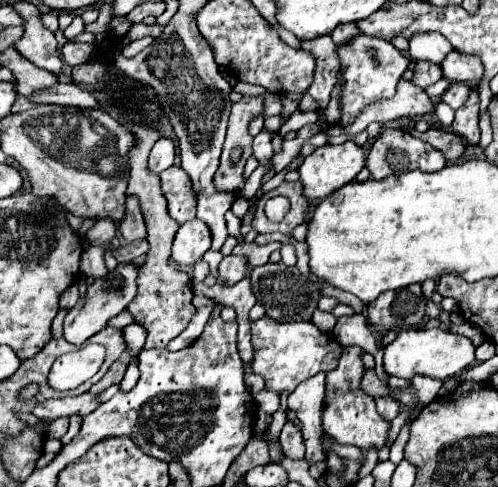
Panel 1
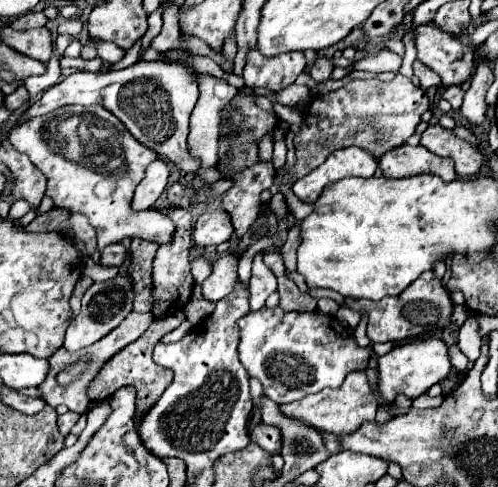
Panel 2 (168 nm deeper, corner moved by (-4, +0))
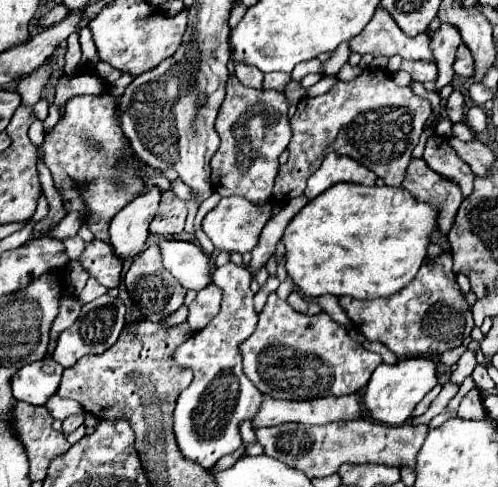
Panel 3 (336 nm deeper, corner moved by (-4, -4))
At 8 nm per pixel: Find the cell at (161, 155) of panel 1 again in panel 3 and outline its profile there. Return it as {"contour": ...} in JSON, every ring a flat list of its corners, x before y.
{"contour":[[151,187,141,193,129,205,125,205,109,225,109,243,113,245,115,255,121,259,135,257,145,249,147,229,157,213,157,205,161,199,161,189]]}

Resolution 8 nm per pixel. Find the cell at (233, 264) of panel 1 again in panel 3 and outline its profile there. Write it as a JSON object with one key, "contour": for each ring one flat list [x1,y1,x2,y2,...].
{"contour":[[211,283,205,289,201,289,195,301,189,305,187,323,191,325,193,331,201,331,219,313,219,307,221,307,221,289,217,289,217,285]]}

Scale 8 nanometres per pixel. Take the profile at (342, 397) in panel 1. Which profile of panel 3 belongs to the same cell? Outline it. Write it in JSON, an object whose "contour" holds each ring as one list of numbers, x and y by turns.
{"contour":[[361,391,343,395,343,397,319,397,313,401,281,401,281,399,271,399,265,397,259,413,253,419,255,427,273,427,281,423,305,423,305,425,327,425,333,421,347,421,347,419,361,419,363,409,361,409]]}

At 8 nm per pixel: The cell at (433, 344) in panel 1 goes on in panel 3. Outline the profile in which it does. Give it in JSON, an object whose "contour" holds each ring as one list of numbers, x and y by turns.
{"contour":[[411,357,411,359,401,359,397,365,387,365,381,363,367,387,365,387,365,395,363,395,363,403,365,409,369,411,369,415,379,421,379,423,387,423,387,425,401,425,405,423,411,413,415,411,417,403,437,385,437,365,431,357]]}

